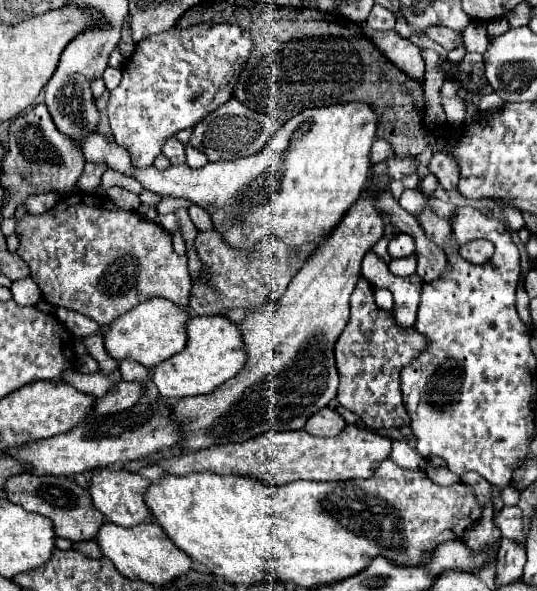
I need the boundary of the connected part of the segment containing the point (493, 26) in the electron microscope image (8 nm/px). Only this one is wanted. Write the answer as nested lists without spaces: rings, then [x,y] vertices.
[[[497,17],[495,21],[489,21],[487,23],[487,29],[489,29],[489,33],[491,35],[503,35],[507,29],[509,29],[509,23],[507,23],[507,19],[505,17]]]

